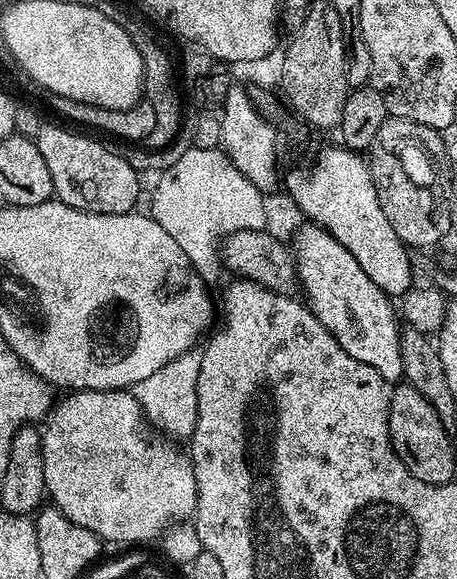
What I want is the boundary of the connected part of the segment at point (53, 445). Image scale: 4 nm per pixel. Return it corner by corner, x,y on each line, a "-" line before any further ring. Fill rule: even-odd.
128,390
120,391
73,391
65,400
58,402
56,406
50,410
47,416
49,424
43,427
41,431
41,452
43,453
43,477
45,478
45,490
48,498
51,500
52,506
58,507
60,511
71,521
75,521
75,525
83,525
83,529
91,529
91,533
95,533
98,539
109,543
127,543
125,545
141,545
144,539
153,539
162,534
170,525
176,524
178,521
189,521
194,518
197,509
197,481
193,472
193,464
186,452
181,451
172,442
166,441
164,438
153,439
149,443
147,436
141,432
141,423
143,424
143,412
141,404
136,394
130,393

